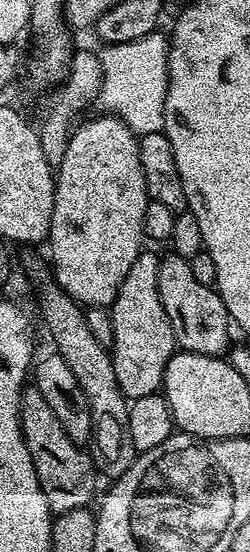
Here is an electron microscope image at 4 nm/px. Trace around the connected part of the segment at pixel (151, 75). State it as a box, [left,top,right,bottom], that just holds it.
[98,34,168,136]

